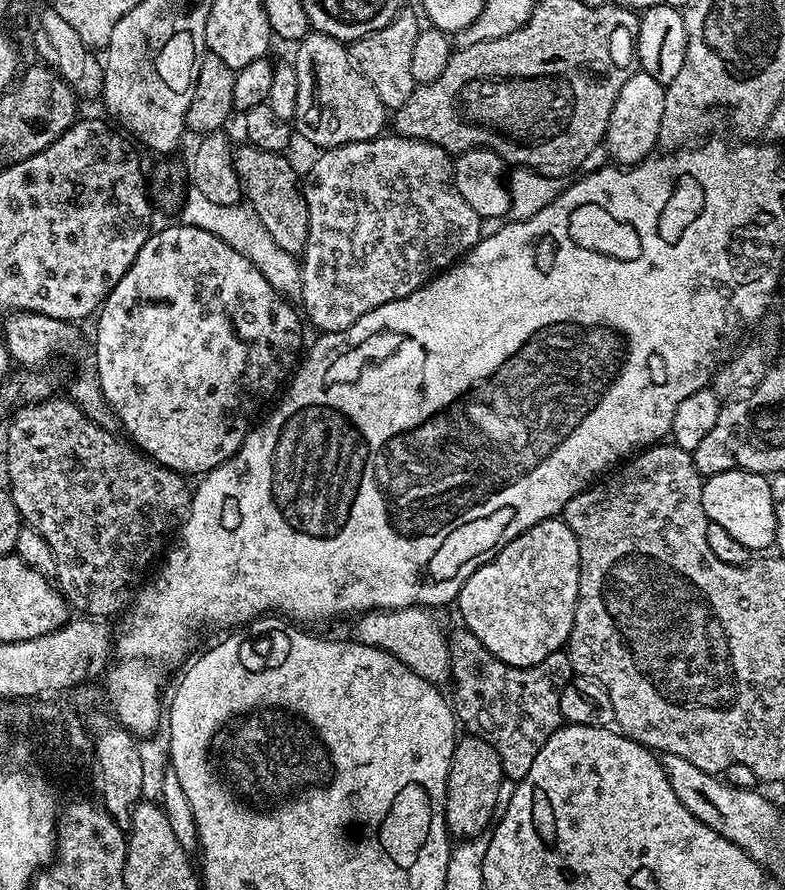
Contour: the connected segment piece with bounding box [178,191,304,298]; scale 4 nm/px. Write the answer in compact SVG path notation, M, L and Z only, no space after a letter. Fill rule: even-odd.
M193 191L185 199L184 207L180 209L178 216L183 223L206 230L210 234L222 238L222 242L226 242L234 250L238 250L238 254L245 256L263 274L266 282L270 282L273 290L279 292L281 296L285 298L300 296L304 284L300 280L302 268L297 257L282 250L282 246L278 246L278 242L274 242L274 238L270 238L270 230L266 230L266 226L262 226L258 214L253 210L251 204L241 202L230 206L218 206L207 200L200 192Z

